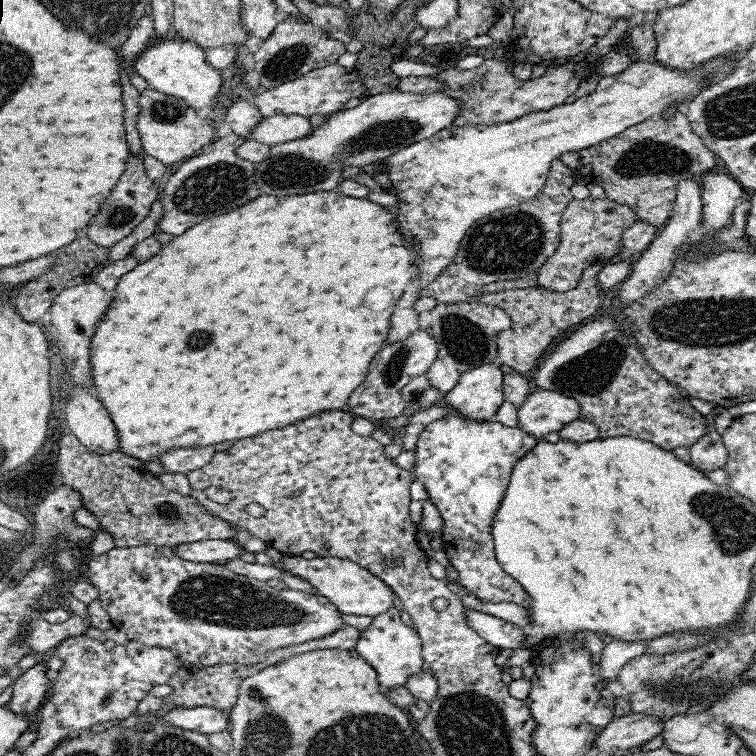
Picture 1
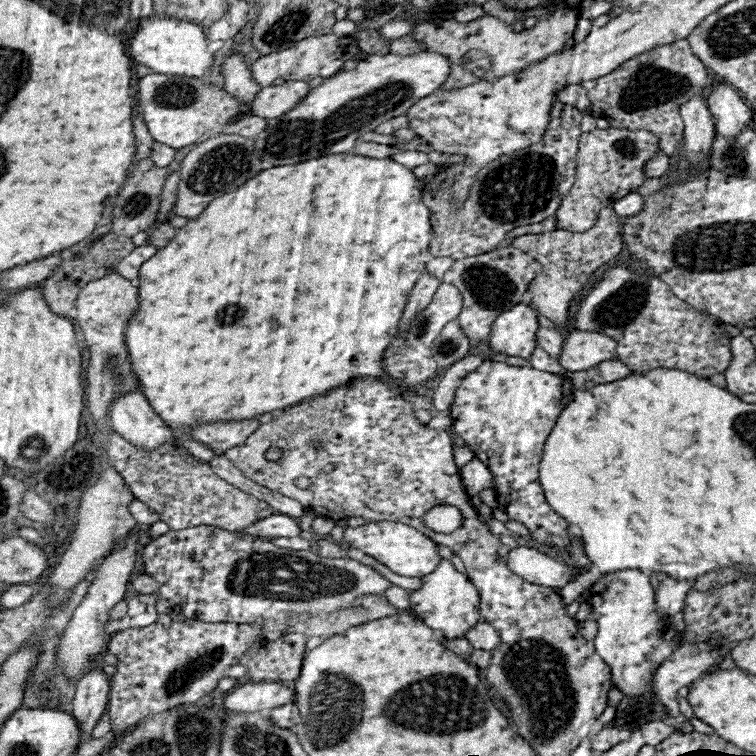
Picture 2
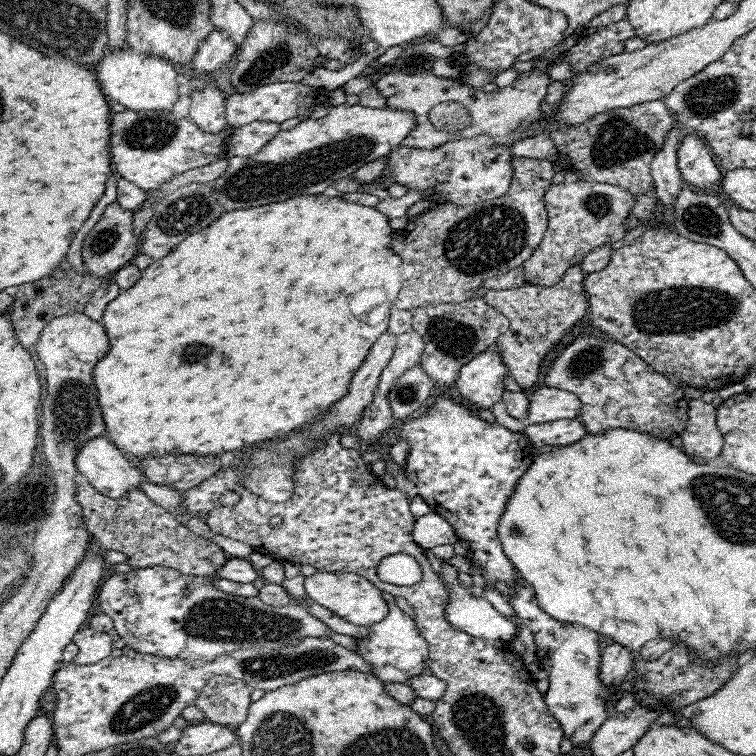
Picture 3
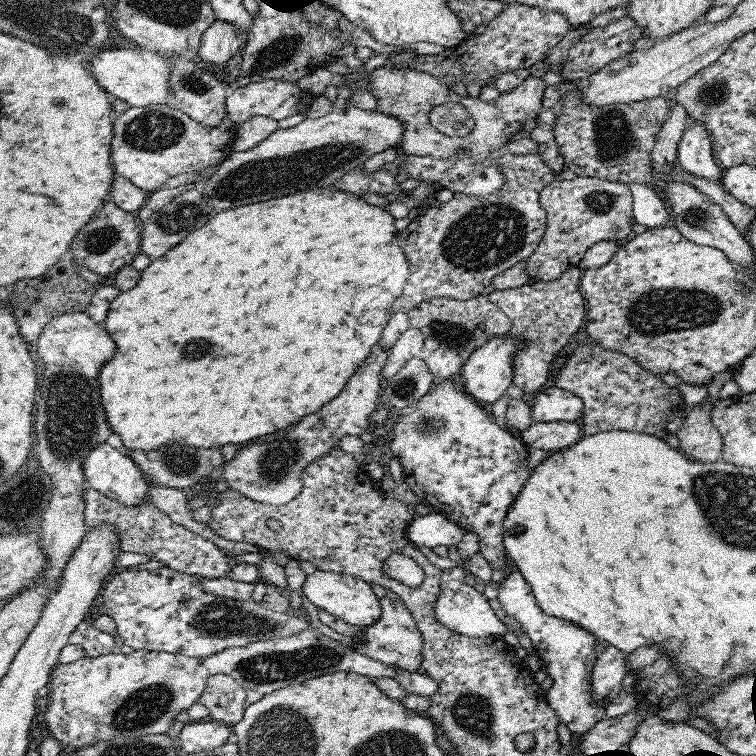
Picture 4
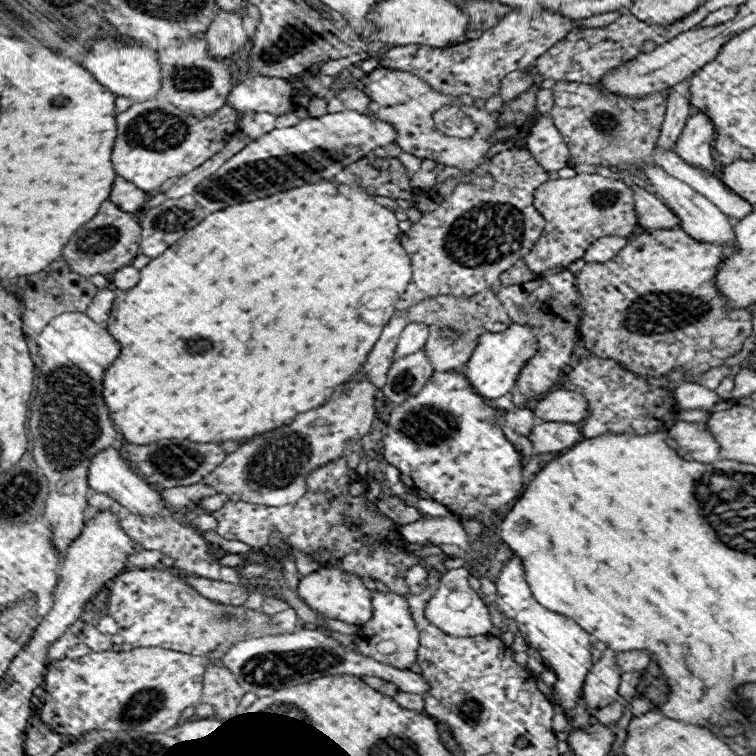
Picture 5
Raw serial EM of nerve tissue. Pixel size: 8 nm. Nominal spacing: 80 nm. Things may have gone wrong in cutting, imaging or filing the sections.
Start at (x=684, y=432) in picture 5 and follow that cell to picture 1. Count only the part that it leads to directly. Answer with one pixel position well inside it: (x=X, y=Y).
(x=710, y=453)

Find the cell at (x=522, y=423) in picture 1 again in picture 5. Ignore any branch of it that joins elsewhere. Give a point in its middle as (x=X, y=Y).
(x=556, y=406)

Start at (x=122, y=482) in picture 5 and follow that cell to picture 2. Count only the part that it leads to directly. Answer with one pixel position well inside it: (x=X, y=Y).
(x=131, y=416)

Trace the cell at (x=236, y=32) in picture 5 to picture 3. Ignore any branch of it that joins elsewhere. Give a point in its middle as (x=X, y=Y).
(x=218, y=48)

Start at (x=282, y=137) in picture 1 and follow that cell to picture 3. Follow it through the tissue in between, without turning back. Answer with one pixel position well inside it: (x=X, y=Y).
(x=244, y=141)

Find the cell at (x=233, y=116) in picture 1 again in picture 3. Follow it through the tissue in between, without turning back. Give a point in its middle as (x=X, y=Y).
(x=207, y=110)

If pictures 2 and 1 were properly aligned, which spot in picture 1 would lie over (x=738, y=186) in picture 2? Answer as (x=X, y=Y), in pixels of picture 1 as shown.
(x=722, y=263)

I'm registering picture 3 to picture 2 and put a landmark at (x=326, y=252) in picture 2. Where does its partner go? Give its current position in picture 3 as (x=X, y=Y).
(x=291, y=299)

